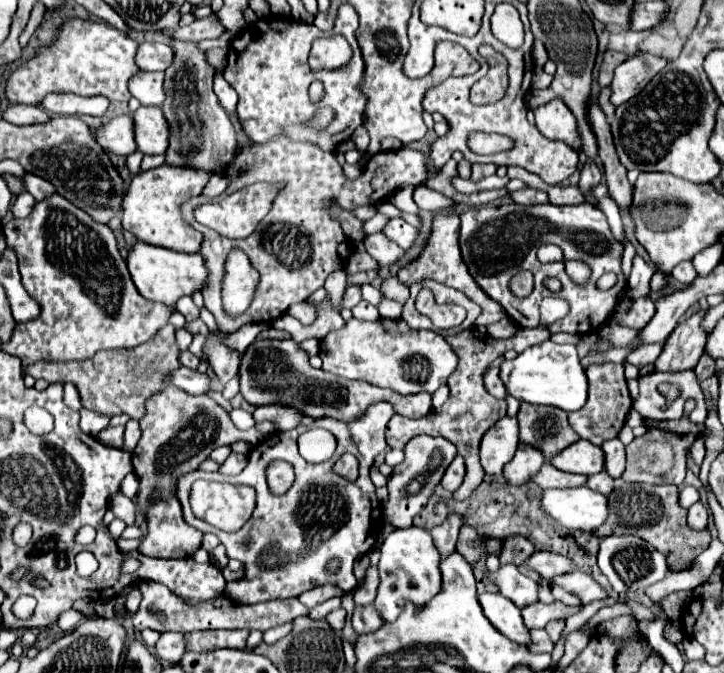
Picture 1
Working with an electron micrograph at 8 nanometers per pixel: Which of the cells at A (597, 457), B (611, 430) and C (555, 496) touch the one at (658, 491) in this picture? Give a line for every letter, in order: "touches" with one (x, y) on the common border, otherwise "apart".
A: apart
B: apart
C: touches (608, 514)

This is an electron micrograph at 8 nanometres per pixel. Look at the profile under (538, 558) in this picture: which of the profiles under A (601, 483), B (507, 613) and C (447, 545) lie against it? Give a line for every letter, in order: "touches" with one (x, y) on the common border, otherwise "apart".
A: apart
B: apart
C: apart

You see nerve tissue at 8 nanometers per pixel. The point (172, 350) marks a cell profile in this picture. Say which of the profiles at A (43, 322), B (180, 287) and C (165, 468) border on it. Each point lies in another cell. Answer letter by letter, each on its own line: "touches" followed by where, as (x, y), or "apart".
A: touches (96, 352)
B: apart
C: touches (150, 398)

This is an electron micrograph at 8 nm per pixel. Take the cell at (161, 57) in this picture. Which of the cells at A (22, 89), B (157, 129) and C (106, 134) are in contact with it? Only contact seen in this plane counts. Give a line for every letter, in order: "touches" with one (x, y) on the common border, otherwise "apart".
A: touches (136, 56)
B: apart
C: apart

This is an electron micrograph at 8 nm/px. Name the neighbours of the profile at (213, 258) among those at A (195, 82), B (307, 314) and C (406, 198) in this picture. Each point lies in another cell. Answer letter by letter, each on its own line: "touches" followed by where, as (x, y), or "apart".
A: touches (235, 155)
B: touches (296, 304)
C: touches (399, 188)

